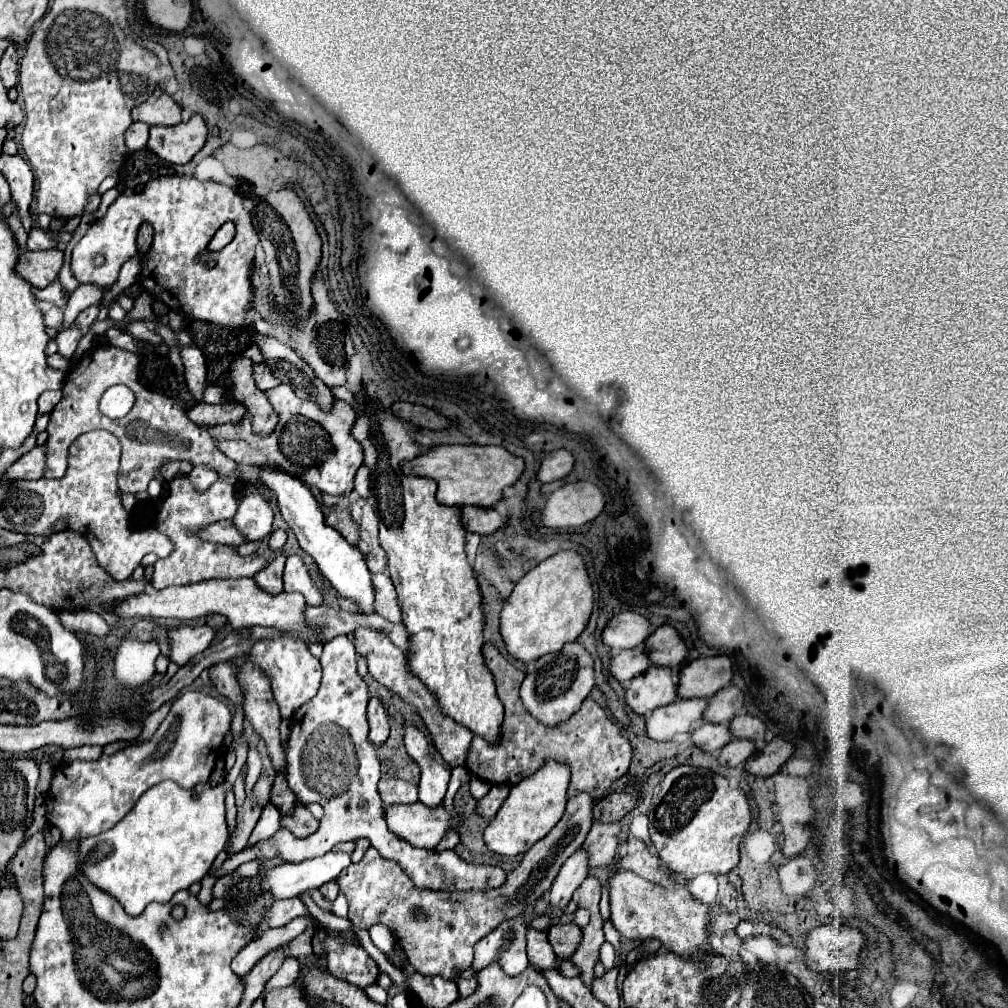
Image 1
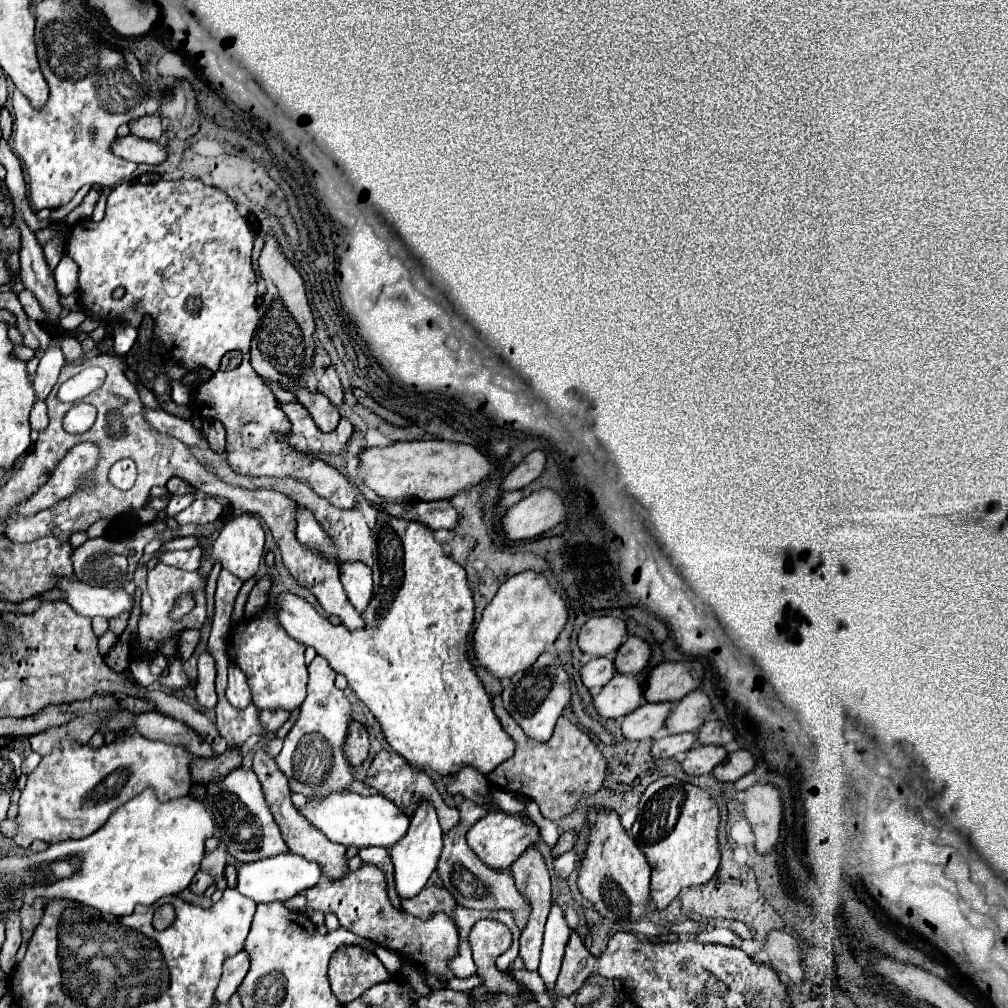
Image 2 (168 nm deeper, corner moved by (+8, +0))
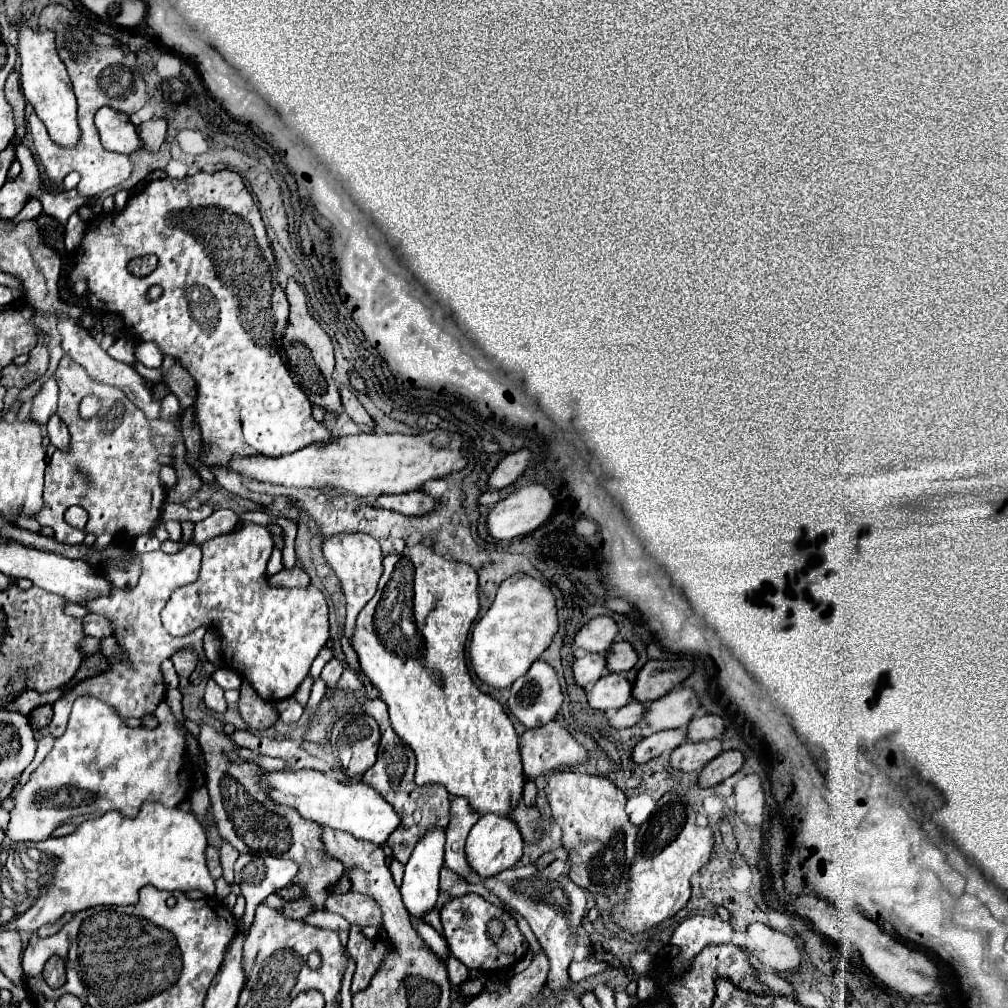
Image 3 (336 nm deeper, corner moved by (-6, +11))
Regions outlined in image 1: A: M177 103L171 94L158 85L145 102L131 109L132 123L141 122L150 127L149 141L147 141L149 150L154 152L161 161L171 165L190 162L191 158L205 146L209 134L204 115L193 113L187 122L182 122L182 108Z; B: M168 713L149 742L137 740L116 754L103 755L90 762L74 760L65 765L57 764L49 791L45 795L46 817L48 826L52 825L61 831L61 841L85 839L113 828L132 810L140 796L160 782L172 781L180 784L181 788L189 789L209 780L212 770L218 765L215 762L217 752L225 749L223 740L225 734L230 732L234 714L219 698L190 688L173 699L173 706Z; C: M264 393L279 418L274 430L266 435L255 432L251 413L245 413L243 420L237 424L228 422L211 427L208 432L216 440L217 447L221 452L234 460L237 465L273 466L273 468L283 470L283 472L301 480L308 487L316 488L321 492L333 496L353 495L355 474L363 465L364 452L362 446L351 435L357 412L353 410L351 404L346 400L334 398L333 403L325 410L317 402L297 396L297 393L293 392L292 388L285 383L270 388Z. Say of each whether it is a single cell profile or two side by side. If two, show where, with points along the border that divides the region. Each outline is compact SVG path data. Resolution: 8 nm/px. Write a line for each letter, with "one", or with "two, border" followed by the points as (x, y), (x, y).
A: two, border (181, 122), (170, 125), (158, 124), (150, 127)
B: one
C: one

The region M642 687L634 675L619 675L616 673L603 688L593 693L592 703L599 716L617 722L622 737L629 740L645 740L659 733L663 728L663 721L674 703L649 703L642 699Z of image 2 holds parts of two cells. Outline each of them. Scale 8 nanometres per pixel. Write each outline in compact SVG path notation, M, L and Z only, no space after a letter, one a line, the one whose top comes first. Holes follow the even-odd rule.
M616 673L603 688L593 693L592 703L599 716L618 721L642 706L642 687L634 675Z
M670 702L643 703L627 716L618 719L621 736L629 740L651 738L663 728L663 721L673 705Z

